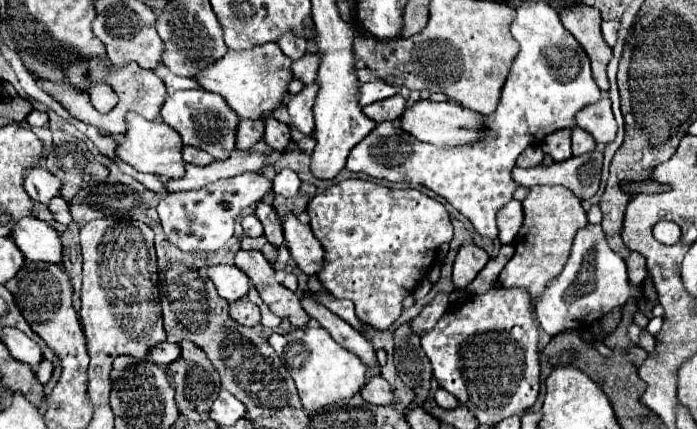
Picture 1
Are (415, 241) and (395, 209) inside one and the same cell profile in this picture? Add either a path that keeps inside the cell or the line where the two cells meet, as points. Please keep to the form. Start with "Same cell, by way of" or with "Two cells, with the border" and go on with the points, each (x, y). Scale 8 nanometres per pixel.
Same cell, by way of (409, 243), (411, 235)

